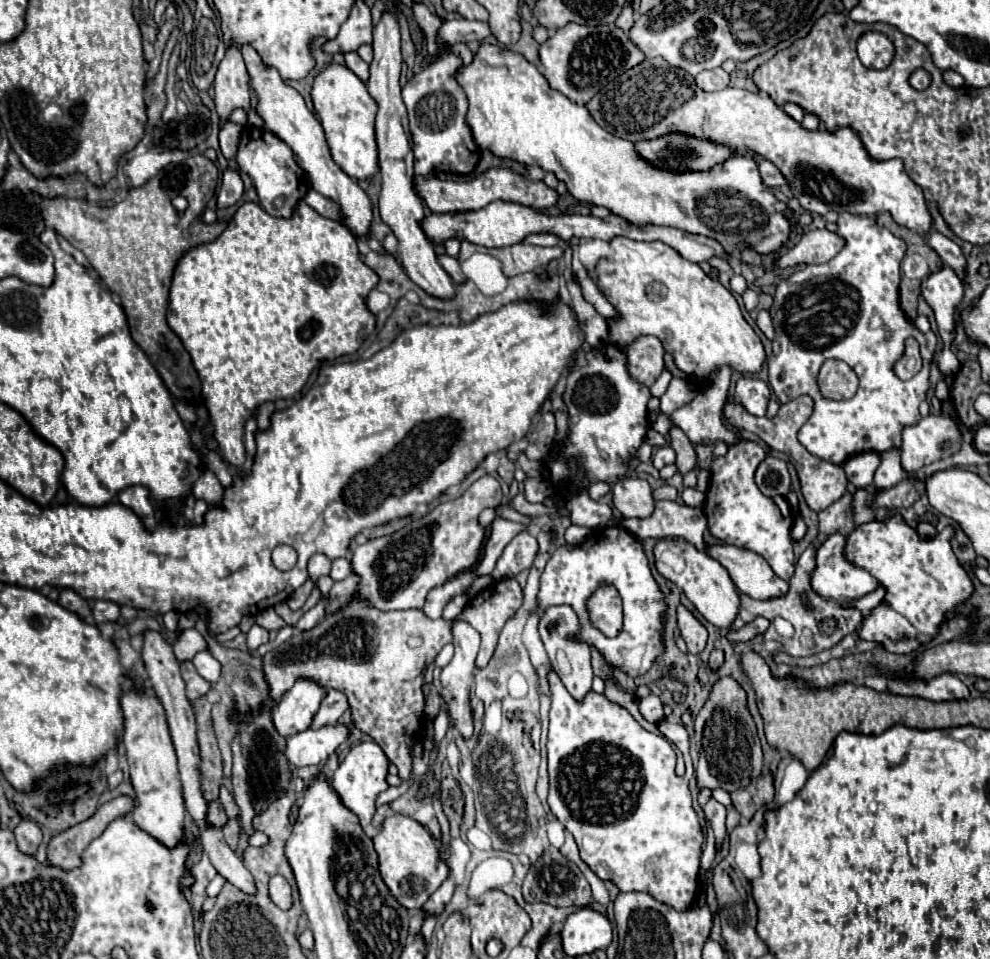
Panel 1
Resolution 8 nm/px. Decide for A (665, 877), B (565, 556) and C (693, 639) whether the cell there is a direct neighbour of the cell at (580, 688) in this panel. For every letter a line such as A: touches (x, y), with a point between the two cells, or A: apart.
A: touches (566, 687)
B: touches (576, 615)
C: apart

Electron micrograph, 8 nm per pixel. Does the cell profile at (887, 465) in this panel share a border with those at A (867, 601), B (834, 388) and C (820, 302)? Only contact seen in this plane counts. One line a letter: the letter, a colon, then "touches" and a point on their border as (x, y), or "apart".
A: apart
B: apart
C: touches (889, 449)

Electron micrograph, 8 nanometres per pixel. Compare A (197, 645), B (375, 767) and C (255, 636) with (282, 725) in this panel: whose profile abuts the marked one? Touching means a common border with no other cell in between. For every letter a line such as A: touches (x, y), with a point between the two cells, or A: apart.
A: apart
B: apart
C: apart

